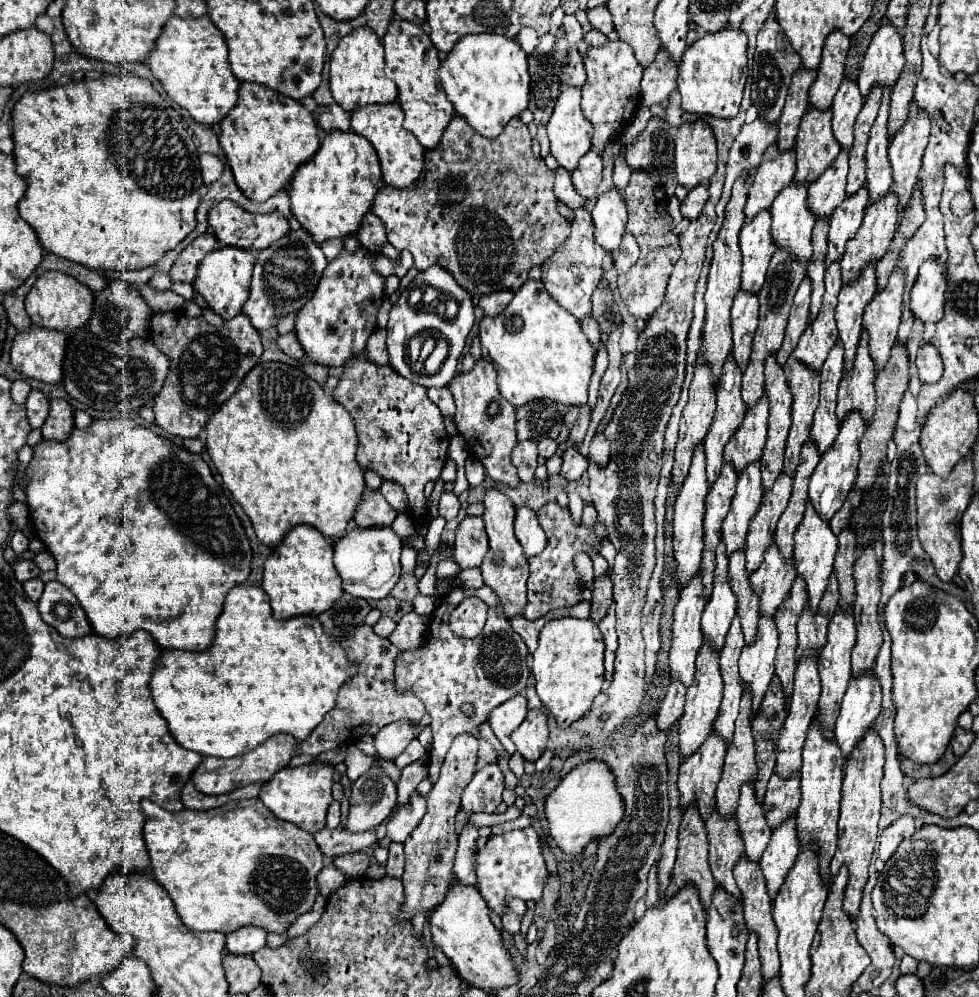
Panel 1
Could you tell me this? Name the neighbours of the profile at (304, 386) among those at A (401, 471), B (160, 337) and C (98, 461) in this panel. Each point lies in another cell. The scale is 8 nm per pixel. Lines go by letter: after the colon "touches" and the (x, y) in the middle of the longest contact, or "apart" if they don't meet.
A: touches (354, 427)
B: touches (228, 398)
C: touches (227, 492)

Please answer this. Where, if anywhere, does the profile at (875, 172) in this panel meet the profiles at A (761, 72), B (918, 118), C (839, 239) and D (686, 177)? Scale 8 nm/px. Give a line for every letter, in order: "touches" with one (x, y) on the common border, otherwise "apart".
A: apart
B: touches (890, 164)
C: touches (867, 192)
D: apart

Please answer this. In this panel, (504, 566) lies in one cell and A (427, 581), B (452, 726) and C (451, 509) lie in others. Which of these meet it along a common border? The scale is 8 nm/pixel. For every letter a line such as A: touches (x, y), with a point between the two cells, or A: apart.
A: apart
B: touches (498, 599)
C: apart

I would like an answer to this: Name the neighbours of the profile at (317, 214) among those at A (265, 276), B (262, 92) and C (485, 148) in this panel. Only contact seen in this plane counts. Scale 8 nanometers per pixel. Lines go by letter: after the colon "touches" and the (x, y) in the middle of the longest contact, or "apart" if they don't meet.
A: touches (310, 235)
B: touches (306, 160)
C: touches (374, 196)

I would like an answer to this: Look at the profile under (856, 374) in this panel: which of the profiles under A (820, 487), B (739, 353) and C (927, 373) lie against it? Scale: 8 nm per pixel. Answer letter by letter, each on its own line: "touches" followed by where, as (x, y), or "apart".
A: touches (854, 412)
B: apart
C: apart

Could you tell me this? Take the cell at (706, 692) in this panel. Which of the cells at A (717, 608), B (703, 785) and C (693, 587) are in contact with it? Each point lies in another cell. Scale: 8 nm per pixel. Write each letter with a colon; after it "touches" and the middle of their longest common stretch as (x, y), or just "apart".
A: touches (711, 645)
B: touches (699, 745)
C: touches (694, 664)

